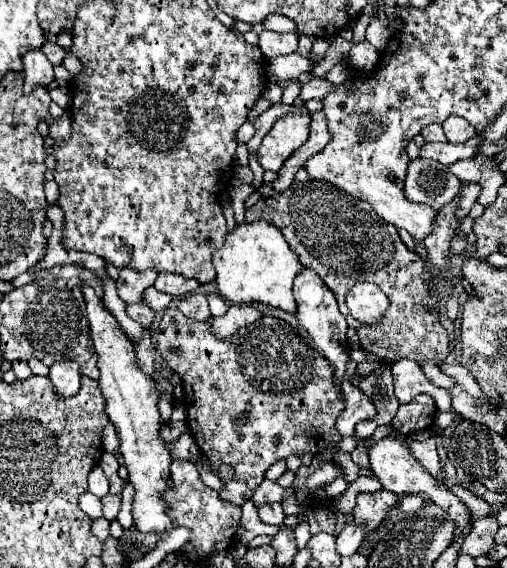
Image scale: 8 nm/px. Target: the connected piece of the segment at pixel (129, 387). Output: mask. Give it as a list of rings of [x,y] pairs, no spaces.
[[[82,287],[86,299],[86,311],[90,319],[92,331],[92,345],[98,353],[98,369],[100,369],[100,389],[106,399],[106,415],[118,427],[120,437],[120,451],[124,463],[128,467],[130,483],[134,485],[134,501],[132,501],[132,515],[134,525],[140,533],[168,533],[172,531],[172,521],[166,515],[164,499],[160,497],[166,491],[166,481],[170,479],[170,455],[160,439],[160,411],[156,407],[158,393],[154,391],[152,377],[144,375],[136,365],[134,345],[124,335],[122,327],[114,319],[114,315],[104,307],[104,303],[96,297],[92,287]]]

